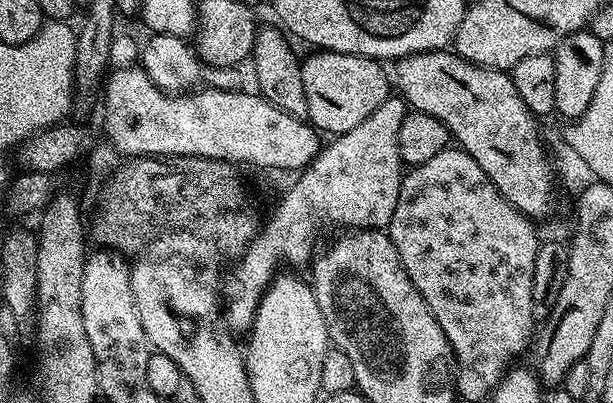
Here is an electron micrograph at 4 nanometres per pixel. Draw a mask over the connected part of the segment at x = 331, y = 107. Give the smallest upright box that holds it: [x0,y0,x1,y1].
[300,50,390,134]

